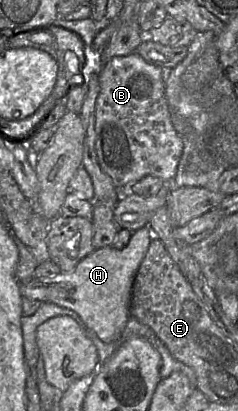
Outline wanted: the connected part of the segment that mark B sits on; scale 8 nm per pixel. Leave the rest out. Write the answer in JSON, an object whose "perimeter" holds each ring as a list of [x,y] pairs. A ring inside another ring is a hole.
{"perimeter":[[[132,53],[123,57],[113,57],[112,59],[107,60],[102,68],[99,74],[99,83],[100,92],[96,99],[95,107],[95,149],[97,160],[102,171],[111,178],[117,189],[127,190],[129,185],[145,176],[158,177],[164,183],[172,182],[177,174],[178,165],[184,150],[184,139],[178,134],[171,122],[169,105],[166,98],[165,83],[163,79],[163,68],[148,63],[137,53]]]}

